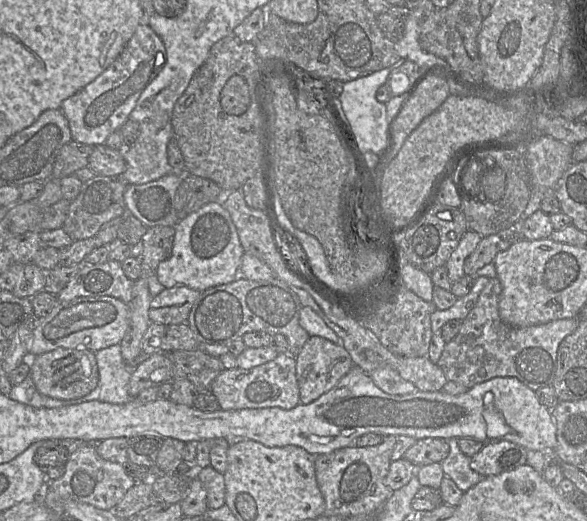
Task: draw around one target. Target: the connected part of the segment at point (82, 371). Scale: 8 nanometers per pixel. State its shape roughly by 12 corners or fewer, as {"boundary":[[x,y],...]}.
{"boundary":[[88,349],[36,355],[30,376],[40,394],[83,397],[99,382]]}

